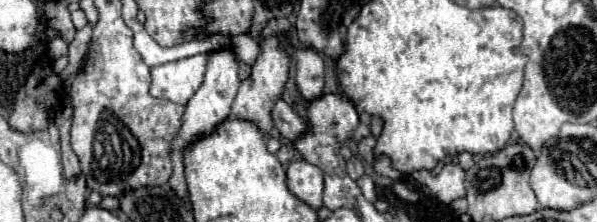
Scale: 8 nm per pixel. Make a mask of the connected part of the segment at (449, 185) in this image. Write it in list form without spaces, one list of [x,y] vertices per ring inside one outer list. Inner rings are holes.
[[[447,163],[437,177],[427,171],[419,171],[415,173],[415,179],[417,183],[427,185],[441,203],[449,205],[465,197],[465,171],[459,163]]]

